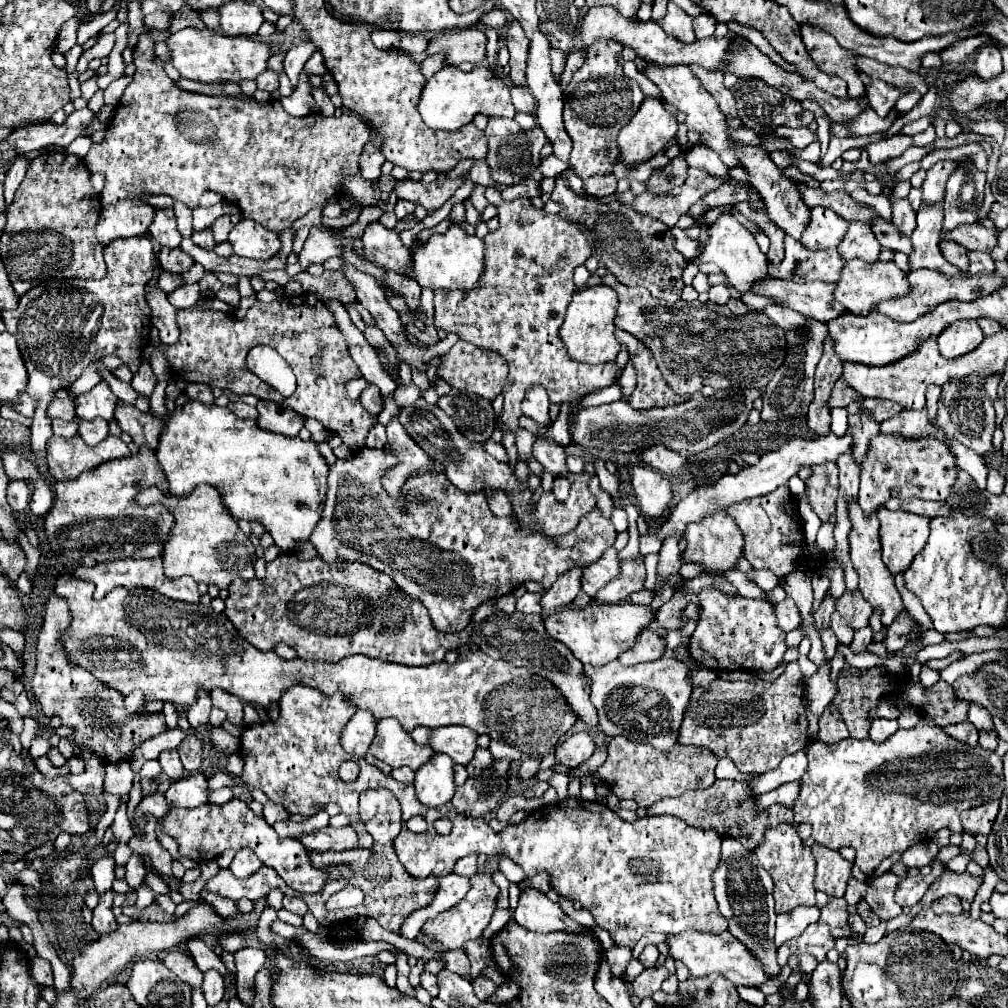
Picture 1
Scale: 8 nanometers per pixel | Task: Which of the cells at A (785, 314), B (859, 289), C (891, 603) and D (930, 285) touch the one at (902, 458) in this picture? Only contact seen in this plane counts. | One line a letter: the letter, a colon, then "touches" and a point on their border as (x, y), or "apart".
A: apart
B: apart
C: touches (863, 512)
D: apart

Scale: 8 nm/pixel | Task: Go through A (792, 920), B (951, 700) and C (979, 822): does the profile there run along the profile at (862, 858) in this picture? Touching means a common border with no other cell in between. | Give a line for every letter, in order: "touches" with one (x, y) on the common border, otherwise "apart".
A: apart
B: touches (933, 721)
C: touches (971, 808)

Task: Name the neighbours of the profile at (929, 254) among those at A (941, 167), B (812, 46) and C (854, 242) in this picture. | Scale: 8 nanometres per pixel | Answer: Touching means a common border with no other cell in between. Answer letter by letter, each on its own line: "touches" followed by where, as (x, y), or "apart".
A: touches (932, 204)
B: apart
C: apart

